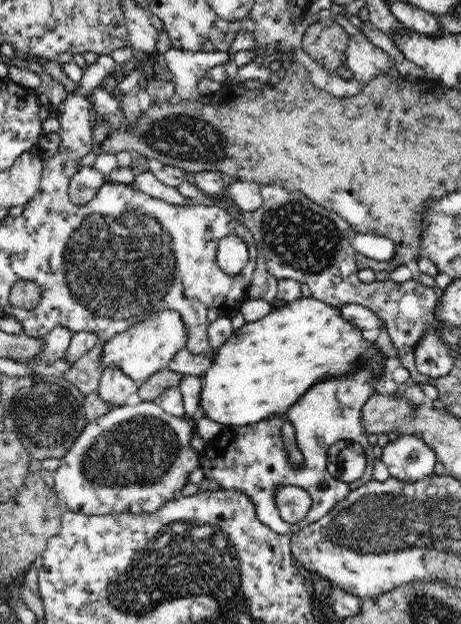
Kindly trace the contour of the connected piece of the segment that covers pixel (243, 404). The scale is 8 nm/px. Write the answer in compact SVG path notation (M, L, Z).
M300 298L286 304L276 304L263 319L252 321L235 330L227 343L214 353L213 363L204 373L205 385L201 388L198 416L207 417L225 426L244 426L282 414L291 407L313 383L327 377L345 377L349 371L369 368L377 378L377 393L388 389L384 383L385 355L375 341L361 335L361 330L349 323L333 305L312 298Z

